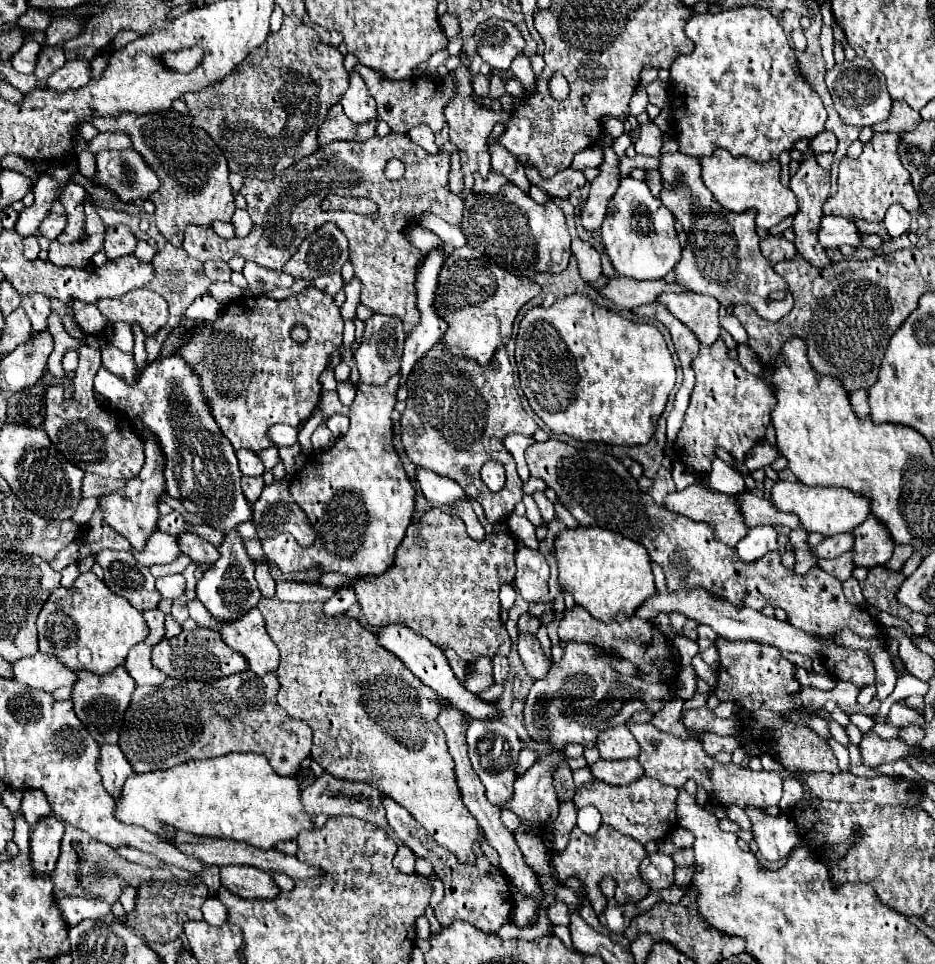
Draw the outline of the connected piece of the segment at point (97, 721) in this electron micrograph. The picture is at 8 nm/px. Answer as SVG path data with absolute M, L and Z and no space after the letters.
M118 666L112 674L90 674L90 672L78 672L78 682L74 684L72 692L72 702L74 702L74 712L88 730L88 734L98 742L98 744L116 744L118 734L122 728L122 718L124 712L130 704L130 698L134 694L136 682L128 676L128 670L124 666Z

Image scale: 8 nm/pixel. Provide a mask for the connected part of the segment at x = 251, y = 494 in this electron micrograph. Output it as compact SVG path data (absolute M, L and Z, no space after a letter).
M262 476L242 480L242 490L244 490L246 500L250 500L250 504L254 504L254 502L260 498L262 488L264 488L264 480L262 480Z

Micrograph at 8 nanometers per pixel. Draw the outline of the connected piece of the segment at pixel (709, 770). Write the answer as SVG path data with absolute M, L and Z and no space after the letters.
M628 724L630 732L636 736L636 740L640 742L640 756L638 762L644 768L644 776L654 778L662 784L668 786L682 786L688 778L694 778L698 786L704 786L706 792L710 794L710 798L718 804L736 804L736 806L722 806L726 816L740 824L742 830L750 832L750 820L744 814L744 806L756 806L756 808L768 808L780 802L782 798L782 786L784 786L784 776L780 772L754 772L746 766L738 766L738 764L718 764L712 760L712 756L708 756L702 746L694 740L680 740L668 732L660 732L658 728L654 728L652 724Z

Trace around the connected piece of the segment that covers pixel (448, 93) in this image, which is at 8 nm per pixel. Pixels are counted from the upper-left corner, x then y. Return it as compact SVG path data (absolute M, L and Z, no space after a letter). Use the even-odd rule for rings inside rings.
M356 66L356 72L366 80L368 90L378 104L378 118L384 120L392 128L392 132L406 134L410 128L418 126L418 124L426 124L426 126L432 128L432 132L440 132L446 126L444 106L454 96L454 86L452 86L450 74L446 74L446 76L426 76L426 80L414 78L414 80L392 80L392 82L388 82L388 80L378 78L366 66ZM440 78L446 78L446 82L442 82Z

